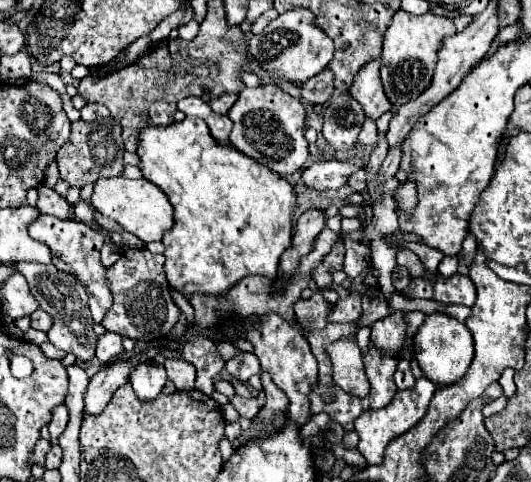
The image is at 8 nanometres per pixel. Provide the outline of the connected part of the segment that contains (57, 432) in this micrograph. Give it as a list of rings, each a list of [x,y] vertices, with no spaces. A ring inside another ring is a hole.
[[[55,406],[51,412],[51,422],[49,422],[49,432],[51,432],[51,442],[55,444],[57,438],[61,436],[61,432],[65,430],[67,422],[69,422],[69,414],[67,414],[67,406]]]

